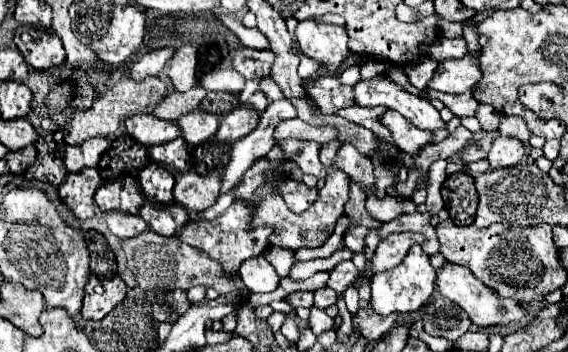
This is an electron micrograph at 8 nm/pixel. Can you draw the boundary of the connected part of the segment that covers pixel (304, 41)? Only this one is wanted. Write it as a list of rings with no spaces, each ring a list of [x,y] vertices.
[[[299,21],[295,37],[303,55],[325,63],[329,75],[335,73],[339,63],[349,55],[347,31],[341,25],[323,25],[315,21]]]

